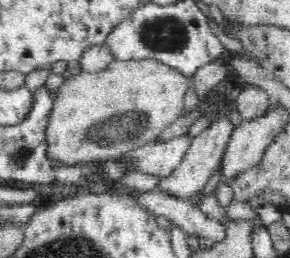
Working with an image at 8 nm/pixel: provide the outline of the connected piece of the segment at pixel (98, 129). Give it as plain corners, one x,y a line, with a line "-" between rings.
143,57
121,61
113,58
107,68
99,72
72,76
64,81
58,99
54,101
51,122
48,128
50,153
67,164
78,161
108,162
121,153
160,138
185,109
185,97
189,89
189,76
159,58

